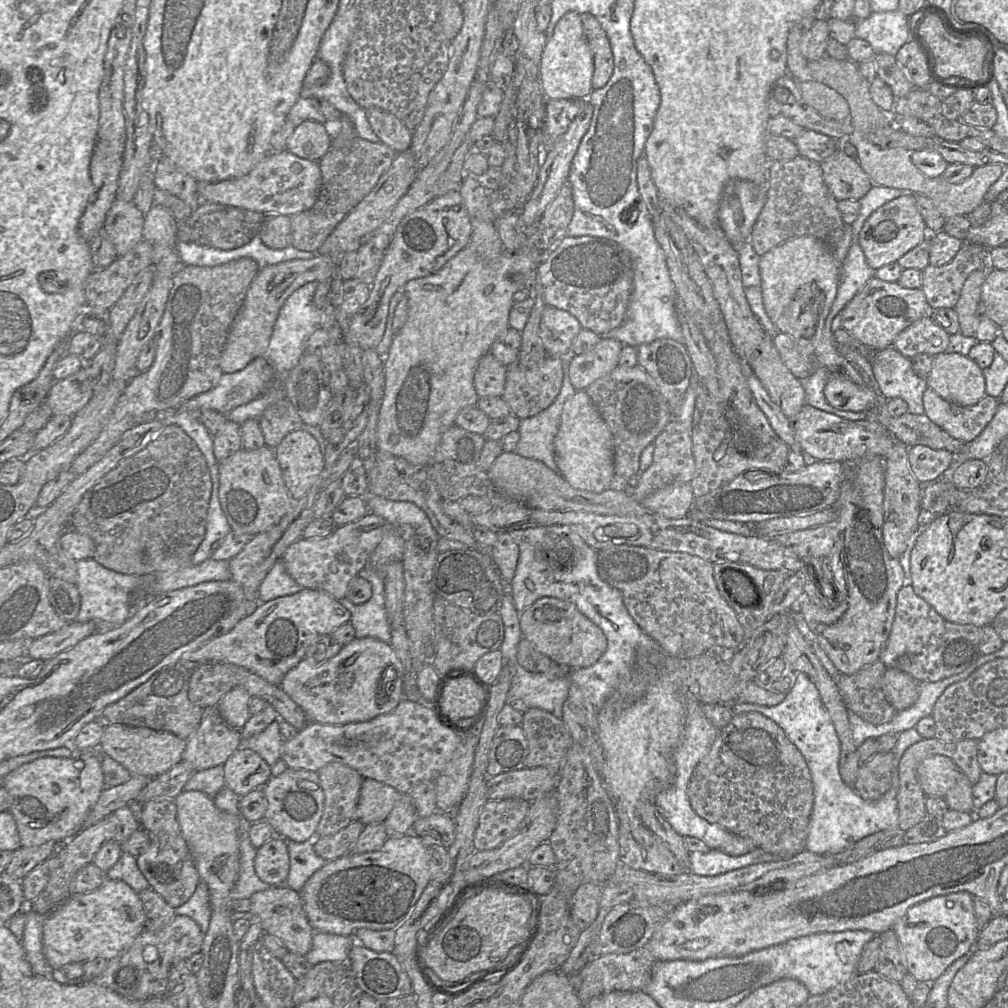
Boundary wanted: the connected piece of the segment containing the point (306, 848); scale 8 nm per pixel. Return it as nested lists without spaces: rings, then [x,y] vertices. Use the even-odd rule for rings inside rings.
[[[285,839],[289,853],[289,873],[285,881],[285,886],[300,892],[306,881],[320,868],[326,861],[318,856],[313,848],[313,840],[295,842]]]

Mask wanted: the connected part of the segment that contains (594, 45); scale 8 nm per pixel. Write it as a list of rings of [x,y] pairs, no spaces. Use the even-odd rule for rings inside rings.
[[[590,13],[580,14],[583,32],[594,60],[592,90],[603,87],[610,79],[614,63],[613,53],[606,32]]]

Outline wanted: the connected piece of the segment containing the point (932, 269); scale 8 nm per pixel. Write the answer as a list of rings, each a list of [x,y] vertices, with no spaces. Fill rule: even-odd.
[[[964,241],[949,263],[940,267],[928,265],[921,271],[921,289],[930,310],[955,307],[969,274],[988,264],[988,251]]]

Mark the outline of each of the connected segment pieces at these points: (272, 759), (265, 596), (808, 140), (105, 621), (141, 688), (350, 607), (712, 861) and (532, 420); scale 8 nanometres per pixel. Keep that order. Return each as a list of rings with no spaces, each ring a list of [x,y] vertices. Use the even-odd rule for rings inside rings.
[[[279,721],[271,722],[262,732],[248,739],[242,739],[241,747],[257,752],[271,767],[281,759],[281,747],[283,739],[279,732]]]
[[[278,559],[259,586],[257,601],[265,603],[278,597],[295,594],[302,589],[303,587],[289,575],[282,559]]]
[[[804,129],[793,141],[801,156],[817,163],[821,163],[839,149],[837,139],[813,130]]]
[[[94,559],[76,561],[77,586],[80,596],[80,609],[76,617],[78,622],[94,621],[97,632],[104,632],[115,628],[125,622],[131,616],[131,593],[127,595],[121,587],[126,587],[127,582],[138,582],[141,588],[136,593],[154,594],[156,577],[152,574],[141,575],[137,578],[133,574],[122,574],[105,568]]]
[[[180,662],[163,667],[126,696],[106,706],[94,719],[102,727],[124,724],[168,731],[186,740],[198,727],[204,708],[189,700],[188,689],[193,665]]]
[[[368,564],[358,575],[371,584],[371,598],[359,605],[353,604],[347,598],[339,600],[351,614],[350,623],[355,629],[355,638],[372,637],[390,643],[391,624],[385,608],[383,572]]]
[[[759,848],[740,856],[732,856],[722,850],[710,850],[707,853],[691,852],[690,872],[700,876],[722,875],[762,862],[765,853]]]
[[[571,351],[562,358],[563,382],[554,402],[539,414],[520,419],[519,441],[515,452],[523,457],[539,460],[554,472],[558,472],[555,461],[554,439],[558,433],[565,401],[577,391],[569,377],[569,367],[575,354]]]

